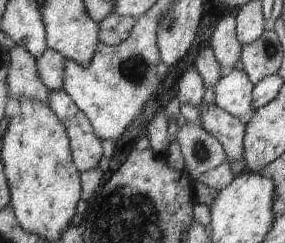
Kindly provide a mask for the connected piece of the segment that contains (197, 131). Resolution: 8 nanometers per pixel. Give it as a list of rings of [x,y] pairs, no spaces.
[[[193,124],[184,125],[177,132],[176,139],[178,140],[178,145],[180,145],[180,151],[184,155],[184,170],[190,175],[193,181],[196,181],[202,173],[207,173],[209,170],[215,169],[228,161],[222,145],[218,141],[215,141],[214,137],[200,126]]]

